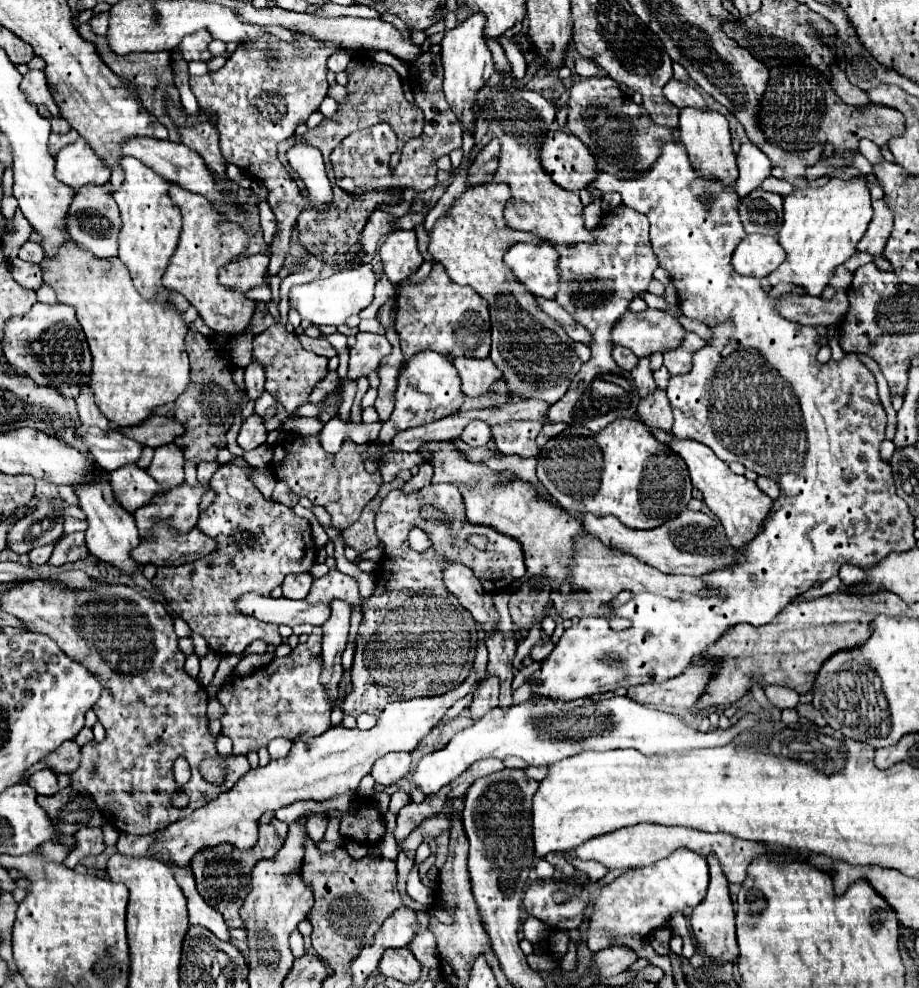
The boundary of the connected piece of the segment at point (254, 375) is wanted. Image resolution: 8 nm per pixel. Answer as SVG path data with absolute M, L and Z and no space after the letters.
M252 359L250 365L244 369L244 383L246 383L246 391L250 399L260 397L260 393L264 391L264 379L266 375L264 375L262 365L256 359Z

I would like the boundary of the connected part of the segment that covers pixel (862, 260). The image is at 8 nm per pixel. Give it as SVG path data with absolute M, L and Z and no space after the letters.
M854 253L852 257L850 257L850 261L846 261L844 263L844 267L848 267L848 271L850 273L854 273L858 267L862 267L862 265L866 265L866 263L870 263L872 261L872 255L868 255L868 253Z

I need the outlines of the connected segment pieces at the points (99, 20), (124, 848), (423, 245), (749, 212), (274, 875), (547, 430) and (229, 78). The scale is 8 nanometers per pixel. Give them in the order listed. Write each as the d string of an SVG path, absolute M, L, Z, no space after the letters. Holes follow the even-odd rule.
M96 13L96 15L90 19L92 31L94 31L96 35L104 35L104 33L108 31L108 19L110 19L108 13Z
M160 831L148 833L148 835L120 835L118 839L118 851L122 851L124 855L132 855L132 857L144 857L148 855L150 847L154 845L154 841L158 839Z
M423 224L417 225L414 228L416 232L416 236L418 239L418 249L424 259L424 261L431 262L433 261L432 256L428 253L428 235L427 232L425 231L425 228Z
M756 189L740 203L740 219L746 233L776 235L782 225L782 197Z
M298 823L290 825L288 839L284 847L278 851L274 859L260 861L252 871L252 891L248 893L244 907L240 909L240 915L246 925L248 939L288 939L290 933L296 929L300 921L306 919L308 911L312 909L314 897L312 889L302 881L300 877L300 865L304 857L304 833L306 829ZM284 873L290 873L286 879Z
M544 423L544 427L542 427L542 431L540 431L540 435L538 435L538 445L542 447L548 439L552 439L552 437L556 437L558 433L562 433L564 429L568 429L570 425L566 425L566 423Z
M271 35L270 39L264 37L264 44L260 47L238 45L238 49L226 59L222 69L200 77L192 75L190 87L198 99L200 109L218 129L220 151L224 159L238 165L268 189L266 201L270 203L278 225L278 231L270 243L268 267L268 275L274 277L282 269L288 255L296 219L306 209L298 185L278 159L278 143L292 137L296 127L306 123L306 119L314 111L318 111L328 93L326 59L332 51L338 49L338 45L326 45L304 35L298 35L294 45L288 45ZM270 49L278 51L279 64L283 64L282 71L266 67L264 59L266 51Z

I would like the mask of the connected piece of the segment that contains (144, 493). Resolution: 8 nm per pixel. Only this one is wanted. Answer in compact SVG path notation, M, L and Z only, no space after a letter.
M124 465L110 473L112 493L114 499L128 511L134 513L142 505L150 503L156 493L162 493L164 489L158 487L158 483L138 465Z

